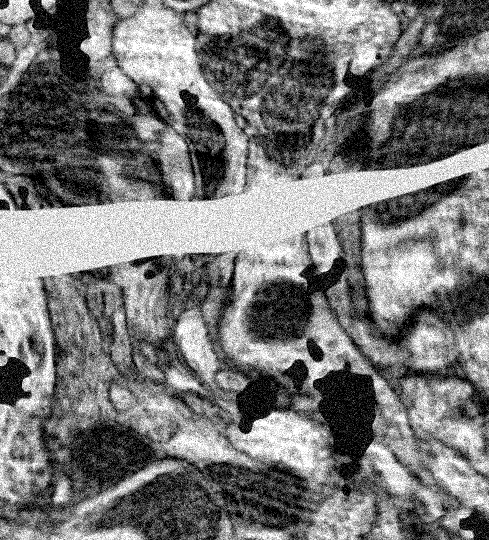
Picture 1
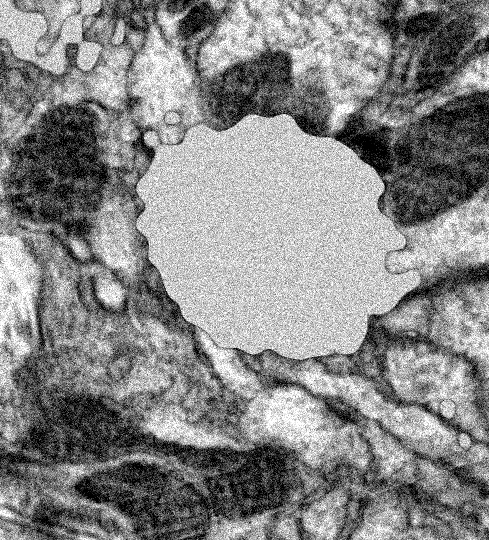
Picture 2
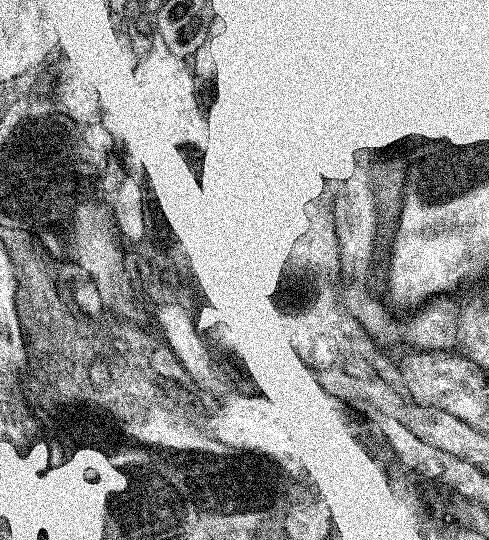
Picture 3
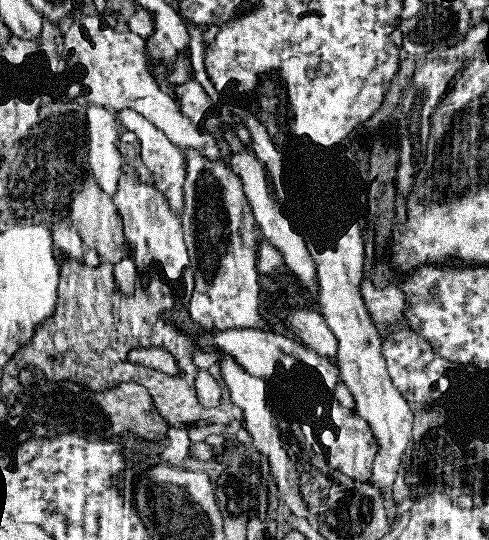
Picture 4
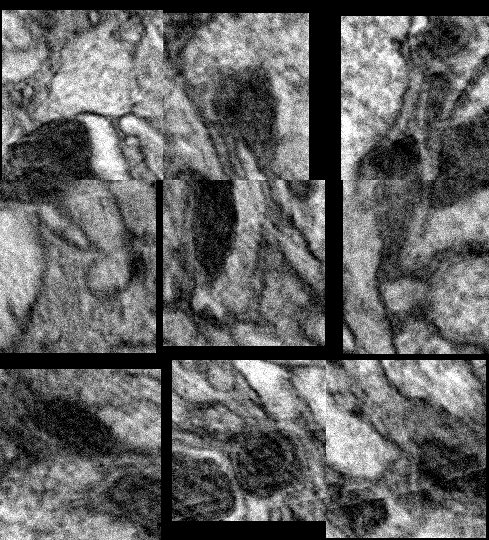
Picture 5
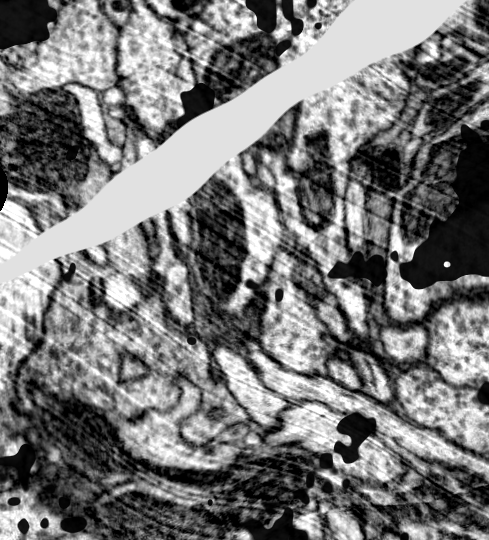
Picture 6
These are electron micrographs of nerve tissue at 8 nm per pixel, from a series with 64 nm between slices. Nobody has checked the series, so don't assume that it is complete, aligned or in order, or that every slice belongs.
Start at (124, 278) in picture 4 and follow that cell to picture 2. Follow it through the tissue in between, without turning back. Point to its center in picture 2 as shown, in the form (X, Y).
(113, 296)

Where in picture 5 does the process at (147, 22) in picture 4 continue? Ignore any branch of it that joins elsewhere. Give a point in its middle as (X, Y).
(132, 29)

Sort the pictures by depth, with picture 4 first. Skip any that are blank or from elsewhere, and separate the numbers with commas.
4, 5, 6, 2, 3, 1

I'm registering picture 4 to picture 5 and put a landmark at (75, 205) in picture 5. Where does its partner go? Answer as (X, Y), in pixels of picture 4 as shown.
(85, 222)

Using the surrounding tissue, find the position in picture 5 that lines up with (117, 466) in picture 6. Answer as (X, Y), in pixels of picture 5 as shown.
(113, 453)

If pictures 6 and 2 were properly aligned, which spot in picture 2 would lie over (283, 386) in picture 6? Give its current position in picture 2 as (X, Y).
(265, 365)

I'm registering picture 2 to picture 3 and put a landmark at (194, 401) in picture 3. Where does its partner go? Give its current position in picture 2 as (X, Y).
(215, 398)

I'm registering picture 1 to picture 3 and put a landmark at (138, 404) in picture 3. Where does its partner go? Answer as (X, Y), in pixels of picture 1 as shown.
(161, 418)

